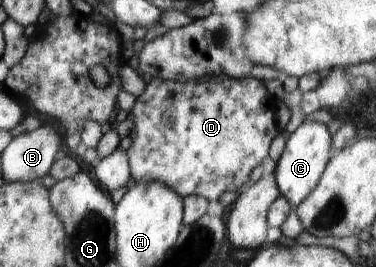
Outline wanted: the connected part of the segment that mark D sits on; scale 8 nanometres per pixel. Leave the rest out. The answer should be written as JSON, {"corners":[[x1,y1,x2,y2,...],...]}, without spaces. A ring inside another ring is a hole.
{"corners":[[212,75,203,81,164,81,149,79,145,94,135,101,132,145,128,150,132,175,137,183,159,181,181,198,201,197,217,200,225,192,238,194,249,174,267,156,271,142,279,134,276,112,279,99,269,93,265,81,256,78,234,79]]}

